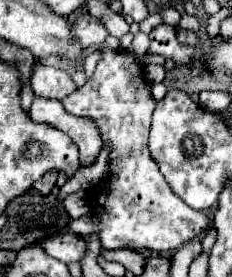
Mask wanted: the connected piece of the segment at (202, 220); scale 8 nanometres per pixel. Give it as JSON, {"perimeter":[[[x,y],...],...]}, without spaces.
{"perimeter":[[[100,48],[100,62],[94,74],[82,86],[64,98],[66,112],[94,120],[102,136],[104,146],[110,146],[108,168],[110,176],[86,190],[86,198],[100,218],[100,240],[104,250],[152,250],[156,254],[166,254],[178,250],[184,242],[192,238],[202,238],[208,228],[208,216],[204,212],[186,206],[166,184],[158,170],[158,164],[148,152],[148,130],[152,110],[156,106],[150,86],[144,80],[144,70],[140,60],[134,60],[126,50]]]}

